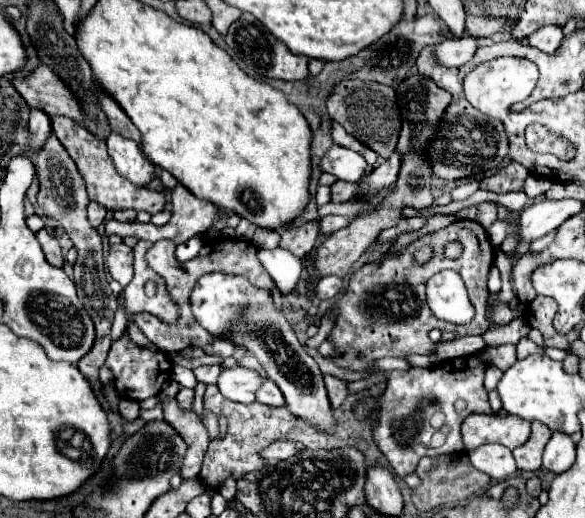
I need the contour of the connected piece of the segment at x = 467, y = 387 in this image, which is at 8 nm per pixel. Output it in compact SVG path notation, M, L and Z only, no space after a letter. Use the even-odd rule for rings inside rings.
M463 356L459 362L457 362L457 358L445 360L445 362L431 366L431 368L411 368L407 372L393 370L389 374L387 388L377 398L359 400L353 406L353 414L357 420L365 420L369 416L375 416L373 440L379 446L379 450L385 454L385 458L389 460L389 464L397 472L397 476L405 478L407 474L415 472L415 468L423 456L439 456L439 454L451 454L451 452L463 450L459 428L461 428L461 422L465 420L465 416L491 414L487 390L483 388L485 370L487 370L487 362L483 358L475 358L475 356ZM435 432L441 432L441 434L445 432L445 436L441 436L443 438L441 444L431 444L431 438Z

